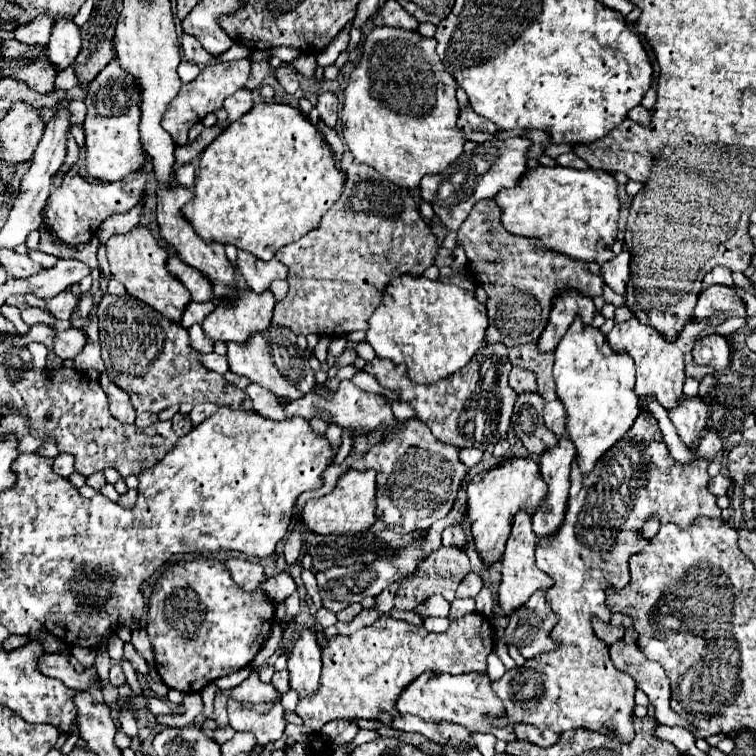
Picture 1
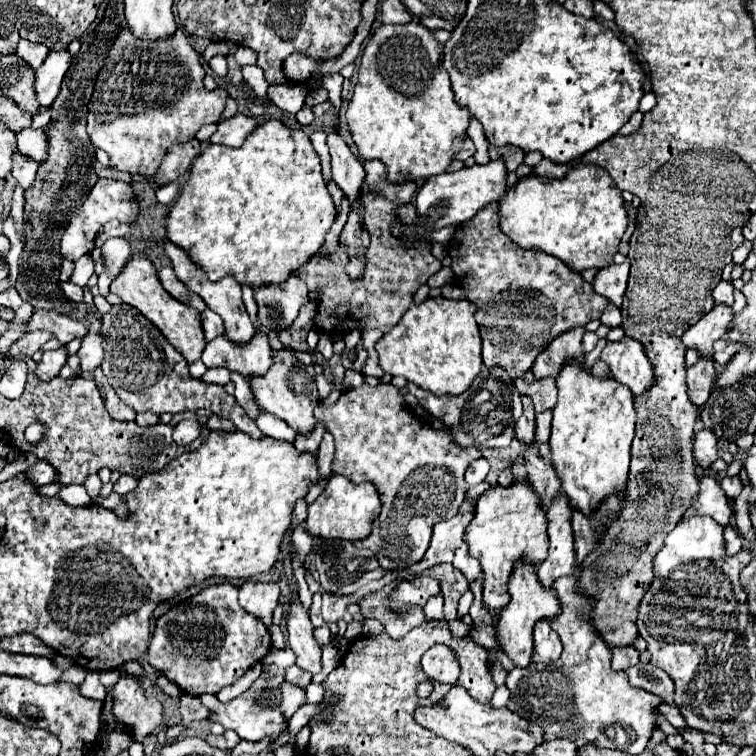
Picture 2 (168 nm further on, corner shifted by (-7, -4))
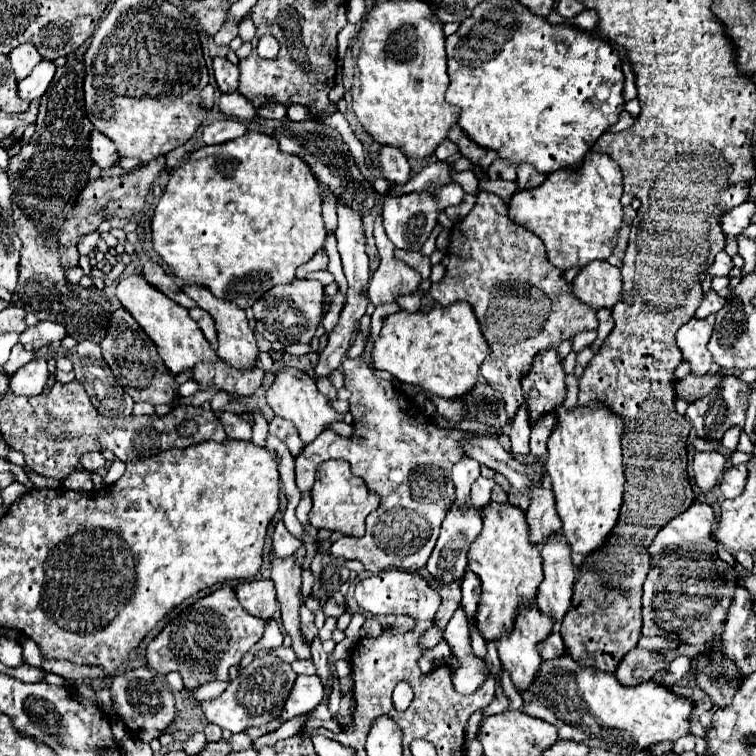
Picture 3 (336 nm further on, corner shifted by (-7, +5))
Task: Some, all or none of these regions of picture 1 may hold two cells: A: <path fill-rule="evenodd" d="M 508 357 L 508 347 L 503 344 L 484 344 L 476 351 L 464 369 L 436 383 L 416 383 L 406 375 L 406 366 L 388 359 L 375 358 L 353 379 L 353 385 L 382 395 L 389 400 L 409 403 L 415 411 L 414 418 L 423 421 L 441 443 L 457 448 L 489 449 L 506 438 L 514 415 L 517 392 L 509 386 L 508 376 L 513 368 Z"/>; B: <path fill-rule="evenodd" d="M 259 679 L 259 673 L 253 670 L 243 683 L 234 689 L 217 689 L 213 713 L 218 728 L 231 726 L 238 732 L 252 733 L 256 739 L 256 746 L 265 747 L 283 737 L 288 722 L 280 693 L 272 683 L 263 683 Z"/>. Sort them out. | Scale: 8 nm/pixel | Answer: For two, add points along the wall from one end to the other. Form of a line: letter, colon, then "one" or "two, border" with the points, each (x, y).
A: two, border (363, 370), (368, 372), (382, 386), (392, 390), (398, 396), (398, 400)
B: two, border (280, 699), (255, 703), (230, 699), (225, 704), (230, 725)

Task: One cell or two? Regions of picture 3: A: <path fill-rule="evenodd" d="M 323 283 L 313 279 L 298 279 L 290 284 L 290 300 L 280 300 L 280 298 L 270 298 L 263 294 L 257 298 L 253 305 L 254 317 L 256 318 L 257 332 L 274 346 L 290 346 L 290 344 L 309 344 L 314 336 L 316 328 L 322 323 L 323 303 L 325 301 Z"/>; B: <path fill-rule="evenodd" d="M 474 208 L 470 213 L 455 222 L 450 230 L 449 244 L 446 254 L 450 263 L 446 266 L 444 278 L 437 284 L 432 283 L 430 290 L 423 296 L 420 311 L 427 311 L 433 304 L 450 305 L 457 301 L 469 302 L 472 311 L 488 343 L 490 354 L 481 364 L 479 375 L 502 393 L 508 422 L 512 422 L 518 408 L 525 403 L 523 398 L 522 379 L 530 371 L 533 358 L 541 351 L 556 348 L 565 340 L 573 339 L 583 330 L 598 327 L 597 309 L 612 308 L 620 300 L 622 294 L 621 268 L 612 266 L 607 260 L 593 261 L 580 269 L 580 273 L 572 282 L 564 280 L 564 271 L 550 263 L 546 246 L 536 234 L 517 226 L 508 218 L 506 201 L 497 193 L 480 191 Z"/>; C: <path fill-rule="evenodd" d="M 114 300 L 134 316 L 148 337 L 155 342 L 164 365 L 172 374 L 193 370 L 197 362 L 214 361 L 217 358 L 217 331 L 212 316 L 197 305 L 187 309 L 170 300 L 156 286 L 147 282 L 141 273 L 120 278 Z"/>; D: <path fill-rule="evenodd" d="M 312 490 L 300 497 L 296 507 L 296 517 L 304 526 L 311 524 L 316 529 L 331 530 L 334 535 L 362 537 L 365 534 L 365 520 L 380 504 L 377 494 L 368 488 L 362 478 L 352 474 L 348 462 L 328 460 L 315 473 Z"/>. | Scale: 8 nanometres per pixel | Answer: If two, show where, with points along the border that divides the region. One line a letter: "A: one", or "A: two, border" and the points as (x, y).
A: one
B: two, border (573, 281), (573, 293), (596, 309)
C: two, border (189, 309), (189, 315), (199, 326), (199, 330), (214, 349)
D: two, border (311, 490), (311, 507), (307, 514), (307, 519), (310, 522)

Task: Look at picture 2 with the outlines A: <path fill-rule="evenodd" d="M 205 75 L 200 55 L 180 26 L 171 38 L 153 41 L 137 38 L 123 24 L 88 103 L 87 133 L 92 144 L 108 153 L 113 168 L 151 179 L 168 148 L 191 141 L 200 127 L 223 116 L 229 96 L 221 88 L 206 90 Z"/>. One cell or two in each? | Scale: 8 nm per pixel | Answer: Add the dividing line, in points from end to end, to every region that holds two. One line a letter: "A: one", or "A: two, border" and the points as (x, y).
A: one

